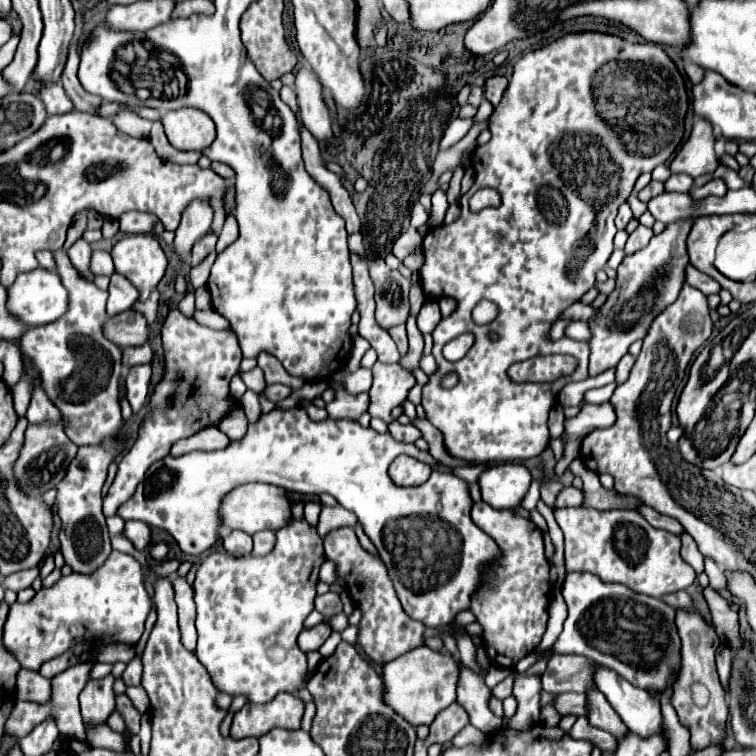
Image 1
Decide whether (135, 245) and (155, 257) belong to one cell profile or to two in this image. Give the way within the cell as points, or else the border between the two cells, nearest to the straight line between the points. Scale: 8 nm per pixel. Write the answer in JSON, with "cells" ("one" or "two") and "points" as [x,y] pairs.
{"cells":"one","points":[[146,246],[152,261]]}

